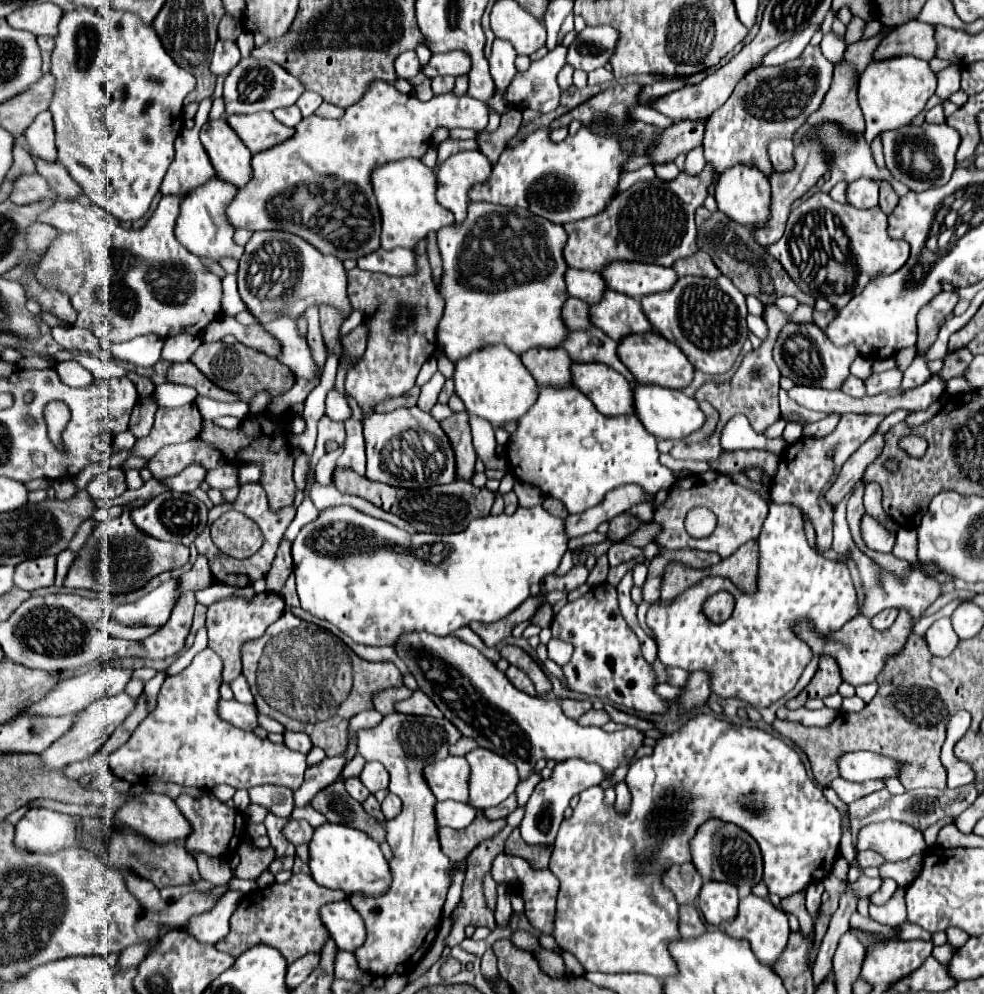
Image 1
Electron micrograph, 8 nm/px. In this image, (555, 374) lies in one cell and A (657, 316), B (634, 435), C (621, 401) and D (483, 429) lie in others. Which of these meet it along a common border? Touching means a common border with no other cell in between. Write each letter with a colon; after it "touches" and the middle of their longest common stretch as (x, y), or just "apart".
A: apart
B: touches (554, 386)
C: touches (570, 373)
D: apart

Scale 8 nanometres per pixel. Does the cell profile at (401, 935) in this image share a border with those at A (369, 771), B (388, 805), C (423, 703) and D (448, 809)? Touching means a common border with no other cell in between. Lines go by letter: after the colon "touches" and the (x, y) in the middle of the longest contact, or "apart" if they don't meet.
A: touches (383, 767)
B: touches (401, 804)
C: touches (417, 715)
D: touches (434, 815)

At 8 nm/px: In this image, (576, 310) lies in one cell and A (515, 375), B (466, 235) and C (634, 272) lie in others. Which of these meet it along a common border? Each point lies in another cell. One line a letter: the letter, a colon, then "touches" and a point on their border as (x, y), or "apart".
A: apart
B: touches (561, 312)
C: apart

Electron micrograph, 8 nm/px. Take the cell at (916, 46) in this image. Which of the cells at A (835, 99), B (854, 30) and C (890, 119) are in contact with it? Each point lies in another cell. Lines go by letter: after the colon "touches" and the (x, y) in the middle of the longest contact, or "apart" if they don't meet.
A: touches (878, 45)
B: apart
C: touches (902, 55)

